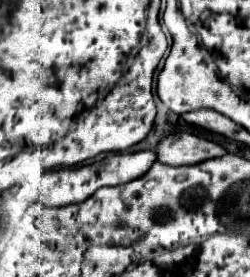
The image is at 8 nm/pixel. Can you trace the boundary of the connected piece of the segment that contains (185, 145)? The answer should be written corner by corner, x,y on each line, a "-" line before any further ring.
190,133
168,135
156,147
156,157
164,165
196,165
204,159
220,157
224,153
224,147
220,147
218,143

